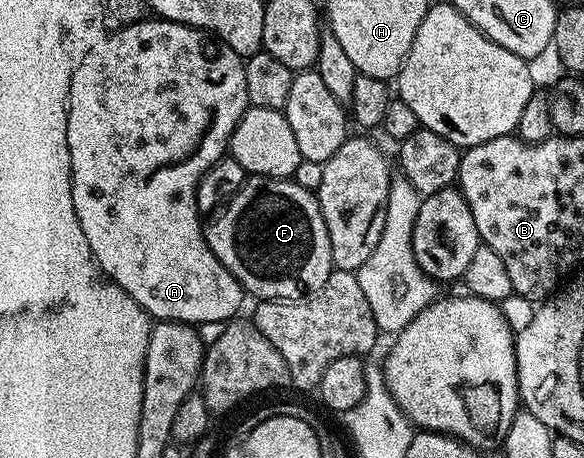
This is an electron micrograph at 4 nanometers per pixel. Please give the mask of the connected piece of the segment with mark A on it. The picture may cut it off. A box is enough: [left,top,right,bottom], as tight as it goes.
[70,18,250,326]

